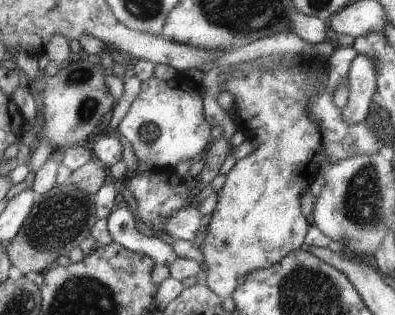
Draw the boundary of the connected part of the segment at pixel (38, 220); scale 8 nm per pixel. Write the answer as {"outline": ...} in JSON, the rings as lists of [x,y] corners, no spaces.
{"outline":[[[70,182],[55,184],[47,194],[39,196],[19,236],[10,242],[9,258],[25,276],[47,272],[59,256],[69,255],[73,248],[79,247],[92,235],[98,220],[95,194],[87,194]]]}

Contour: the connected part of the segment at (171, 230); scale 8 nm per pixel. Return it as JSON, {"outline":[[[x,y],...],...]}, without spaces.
{"outline":[[[189,205],[171,214],[163,222],[163,231],[176,240],[188,240],[192,242],[198,232],[198,227],[202,226],[202,217],[205,212],[201,212],[195,206]]]}

